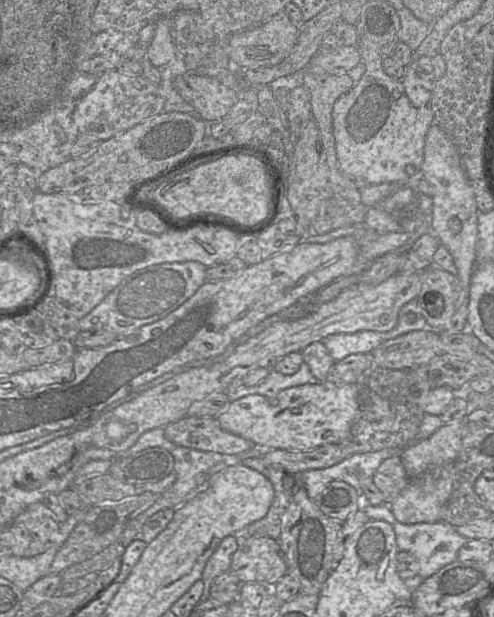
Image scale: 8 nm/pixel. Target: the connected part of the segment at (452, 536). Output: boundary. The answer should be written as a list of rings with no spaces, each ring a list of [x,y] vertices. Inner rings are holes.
[[[363,503],[362,509],[369,520],[381,520],[389,523],[394,529],[398,549],[410,552],[414,556],[413,563],[408,568],[408,572],[401,573],[401,577],[412,589],[416,588],[423,579],[431,576],[443,566],[455,561],[458,550],[468,540],[460,535],[455,527],[444,521],[403,524],[396,520],[388,505],[372,506]]]

